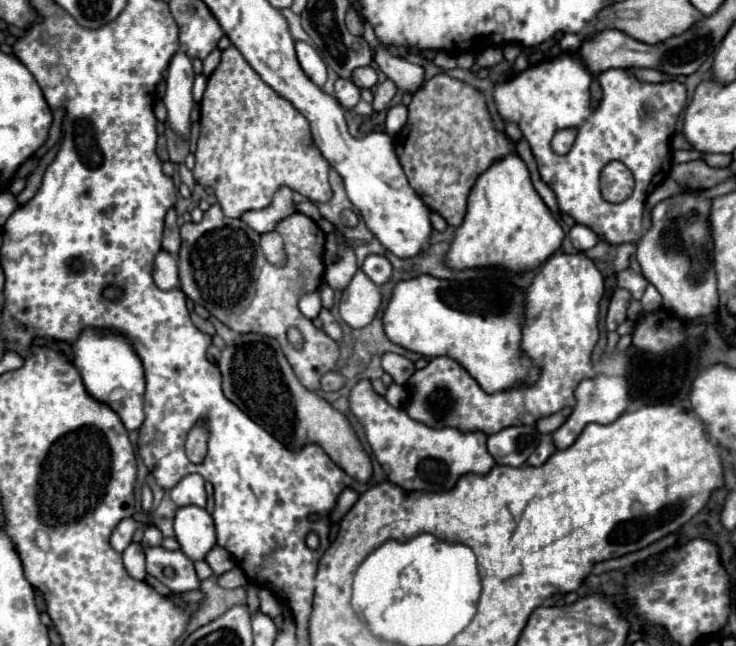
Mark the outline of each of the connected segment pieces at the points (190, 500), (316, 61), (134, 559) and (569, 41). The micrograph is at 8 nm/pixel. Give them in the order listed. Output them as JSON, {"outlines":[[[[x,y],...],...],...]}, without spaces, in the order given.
{"outlines":[[[[196,473],[186,475],[184,479],[178,481],[176,487],[172,487],[170,491],[172,501],[178,507],[184,505],[198,505],[198,507],[206,507],[206,491],[204,491],[204,479]]],[[[296,41],[296,55],[298,55],[298,63],[304,69],[304,73],[316,85],[322,87],[326,83],[326,65],[320,59],[320,55],[316,53],[316,49],[304,41]]],[[[130,543],[122,555],[124,555],[124,567],[128,575],[132,575],[134,579],[144,579],[146,567],[144,567],[144,553],[140,543]]],[[[566,33],[562,39],[560,39],[560,49],[564,53],[574,53],[576,49],[580,47],[580,37],[576,33]]]]}

